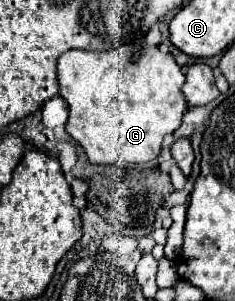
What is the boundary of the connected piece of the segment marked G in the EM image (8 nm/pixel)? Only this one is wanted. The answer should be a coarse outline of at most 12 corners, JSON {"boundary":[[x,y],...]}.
{"boundary":[[143,37],[57,63],[91,163],[145,163],[187,111]]}

